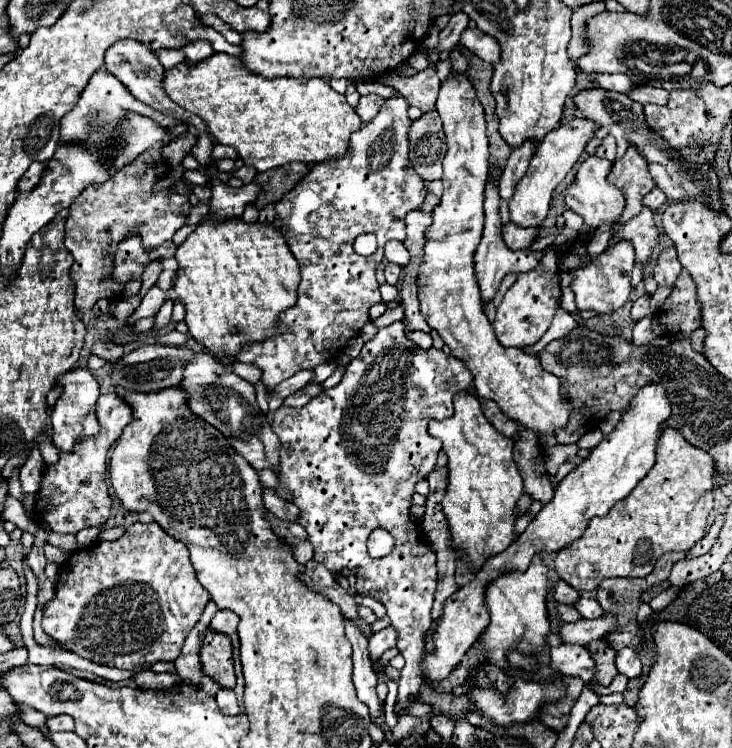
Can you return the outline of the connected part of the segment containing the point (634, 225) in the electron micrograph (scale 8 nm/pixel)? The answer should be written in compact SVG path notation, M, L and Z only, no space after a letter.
M644 208L636 218L630 218L624 224L610 226L612 236L620 240L630 240L635 250L635 260L646 266L651 262L651 256L659 241L657 227L652 220L652 210Z

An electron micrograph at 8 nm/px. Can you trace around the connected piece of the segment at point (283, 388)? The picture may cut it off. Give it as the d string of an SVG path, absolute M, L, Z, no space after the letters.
M298 372L296 376L292 376L292 378L284 380L282 384L278 384L272 394L286 398L286 396L290 396L290 394L302 390L302 388L304 388L306 384L310 384L312 380L314 380L314 372Z

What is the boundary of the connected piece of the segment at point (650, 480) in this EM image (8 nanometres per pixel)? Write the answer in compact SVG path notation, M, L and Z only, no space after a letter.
M664 428L658 442L654 468L628 494L628 498L620 500L606 516L592 518L586 532L576 542L572 542L570 548L564 548L562 554L556 556L554 564L558 576L576 590L592 590L606 578L648 576L656 560L666 552L688 552L706 534L706 520L710 510L714 508L712 500L714 472L716 462L712 460L712 456L708 456L708 452L688 444L676 428Z

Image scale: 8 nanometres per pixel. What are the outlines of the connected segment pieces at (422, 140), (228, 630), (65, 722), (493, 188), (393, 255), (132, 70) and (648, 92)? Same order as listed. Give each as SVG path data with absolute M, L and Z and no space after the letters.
M428 112L410 126L410 162L416 174L430 182L442 178L446 136L438 112Z
M218 610L212 624L210 624L210 630L212 632L222 632L226 636L234 634L236 632L236 626L238 626L238 616L234 612L228 612L228 610Z
M54 716L48 718L46 722L50 732L64 732L64 730L74 730L74 720L70 716Z
M488 176L488 182L486 182L486 192L484 192L484 232L482 232L482 240L478 244L478 250L474 254L474 264L476 264L476 282L478 282L478 288L480 288L480 296L482 296L482 304L490 302L496 292L498 292L498 286L502 282L502 278L510 272L514 274L520 274L520 272L530 272L538 266L540 262L540 256L542 252L532 252L532 250L526 250L526 256L524 252L512 252L506 248L504 240L502 240L502 234L500 234L500 196L498 196L498 186L494 184L494 178Z
M390 240L386 246L384 246L384 256L388 262L392 264L398 264L398 266L406 266L410 256L408 256L408 250L404 248L402 242L396 242L396 240Z
M134 40L116 42L116 44L106 52L106 70L108 70L110 74L114 74L114 76L132 92L134 98L138 98L138 100L142 100L142 102L148 102L152 108L156 108L156 110L160 110L160 112L172 116L172 118L184 120L186 124L200 128L200 132L206 130L206 124L204 124L204 120L202 120L200 116L196 116L196 114L184 110L182 106L174 104L174 102L164 94L164 90L162 90L162 74L164 74L164 68L162 68L162 64L158 62L158 58L156 58L152 52L148 52L148 50L142 48L140 42L134 42Z
M636 86L628 92L628 96L640 104L658 104L664 106L668 102L668 92L654 86Z

